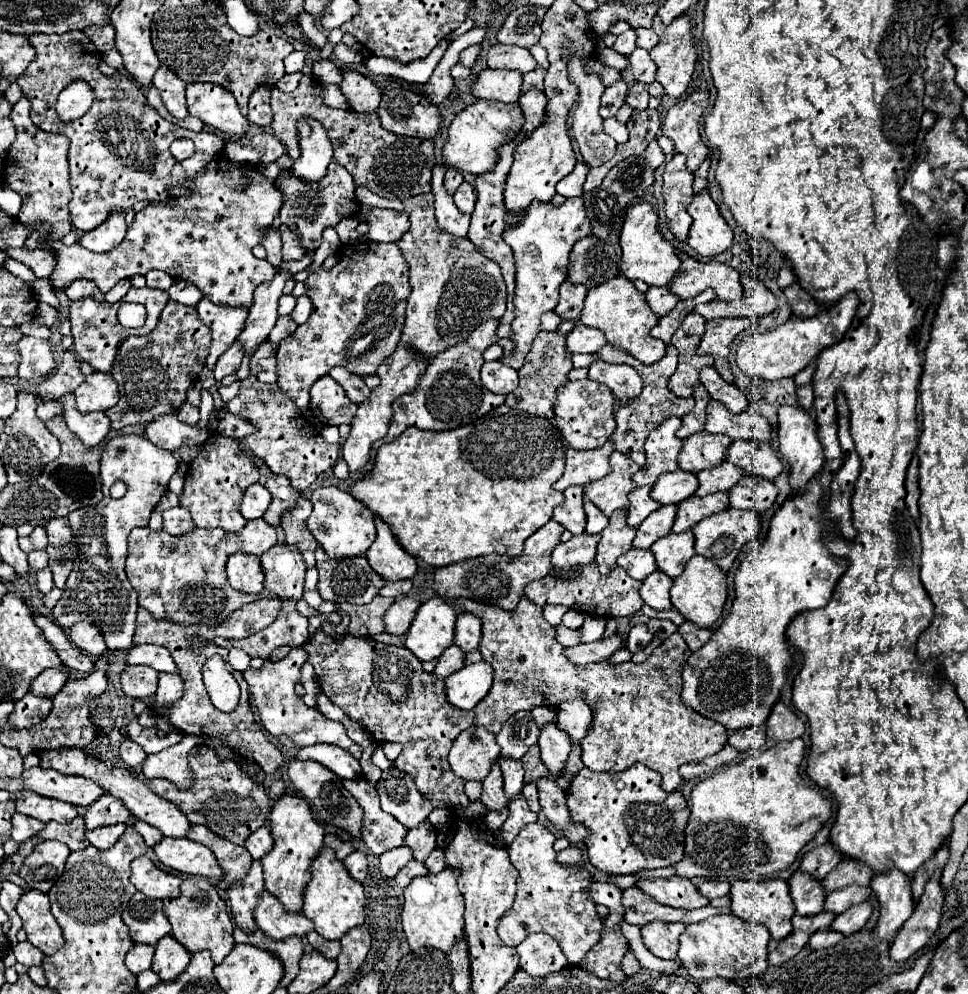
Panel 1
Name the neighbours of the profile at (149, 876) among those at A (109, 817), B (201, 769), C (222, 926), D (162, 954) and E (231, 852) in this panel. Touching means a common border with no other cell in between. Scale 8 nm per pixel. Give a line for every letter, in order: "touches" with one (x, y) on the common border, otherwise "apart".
A: apart
B: apart
C: touches (178, 893)
D: apart
E: apart

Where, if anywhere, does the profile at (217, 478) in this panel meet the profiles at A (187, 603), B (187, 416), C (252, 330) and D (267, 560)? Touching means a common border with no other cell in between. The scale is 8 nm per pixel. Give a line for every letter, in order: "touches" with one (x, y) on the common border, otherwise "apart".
A: touches (222, 529)
B: apart
C: apart
D: apart

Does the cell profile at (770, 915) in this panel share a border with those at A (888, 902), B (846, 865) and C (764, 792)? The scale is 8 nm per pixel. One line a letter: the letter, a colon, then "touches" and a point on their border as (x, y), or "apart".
A: apart
B: apart
C: touches (751, 879)

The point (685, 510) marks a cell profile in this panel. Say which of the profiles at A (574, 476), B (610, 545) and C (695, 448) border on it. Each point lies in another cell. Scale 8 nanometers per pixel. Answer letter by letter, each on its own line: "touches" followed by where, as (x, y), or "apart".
A: apart
B: apart
C: apart

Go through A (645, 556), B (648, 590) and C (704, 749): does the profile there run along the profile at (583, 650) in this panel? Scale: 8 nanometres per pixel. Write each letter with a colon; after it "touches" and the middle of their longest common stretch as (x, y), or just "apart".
A: apart
B: apart
C: touches (577, 664)

